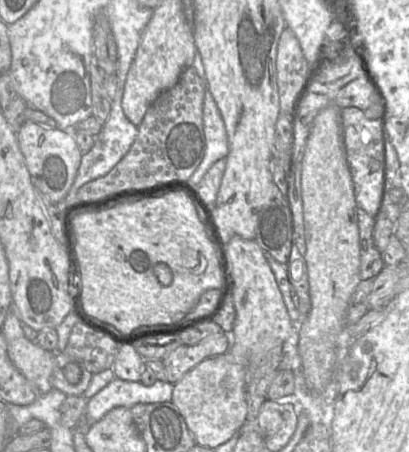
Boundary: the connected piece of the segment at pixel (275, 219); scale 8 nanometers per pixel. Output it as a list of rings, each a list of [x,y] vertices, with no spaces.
[[[277,188],[272,199],[259,211],[254,240],[281,265],[287,266],[292,248],[293,223],[287,196],[283,196]]]

